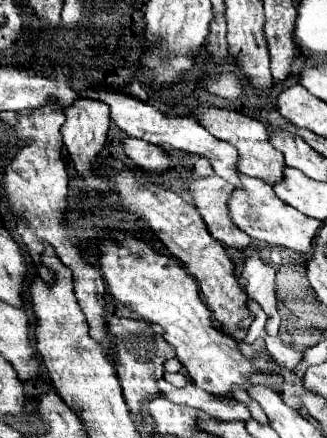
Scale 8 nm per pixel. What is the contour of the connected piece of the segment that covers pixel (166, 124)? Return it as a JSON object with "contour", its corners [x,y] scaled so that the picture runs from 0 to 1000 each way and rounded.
{"contour":[[[275,203],[275,208],[257,208],[251,212],[257,221],[287,221],[300,231],[318,231],[336,240],[336,272],[373,295],[385,299],[398,313],[422,313],[422,317],[440,317],[453,326],[471,326],[471,331],[520,331],[532,340],[550,340],[550,345],[569,345],[569,349],[599,349],[599,354],[624,354],[642,363],[661,400],[685,404],[697,418],[709,422],[734,422],[728,413],[728,386],[722,386],[722,340],[685,322],[667,322],[661,313],[648,313],[624,290],[612,290],[593,272],[581,267],[532,267],[532,263],[508,263],[495,253],[483,253],[477,244],[453,240],[453,235],[434,235],[434,231],[416,231],[391,217],[373,217],[373,212],[330,212],[318,203]]]}

